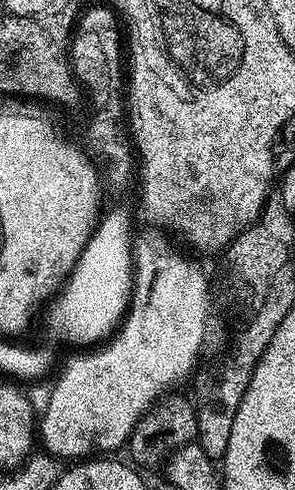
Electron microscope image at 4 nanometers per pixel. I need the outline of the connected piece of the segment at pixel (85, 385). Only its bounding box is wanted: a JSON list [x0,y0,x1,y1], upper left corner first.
[39,234,213,461]

